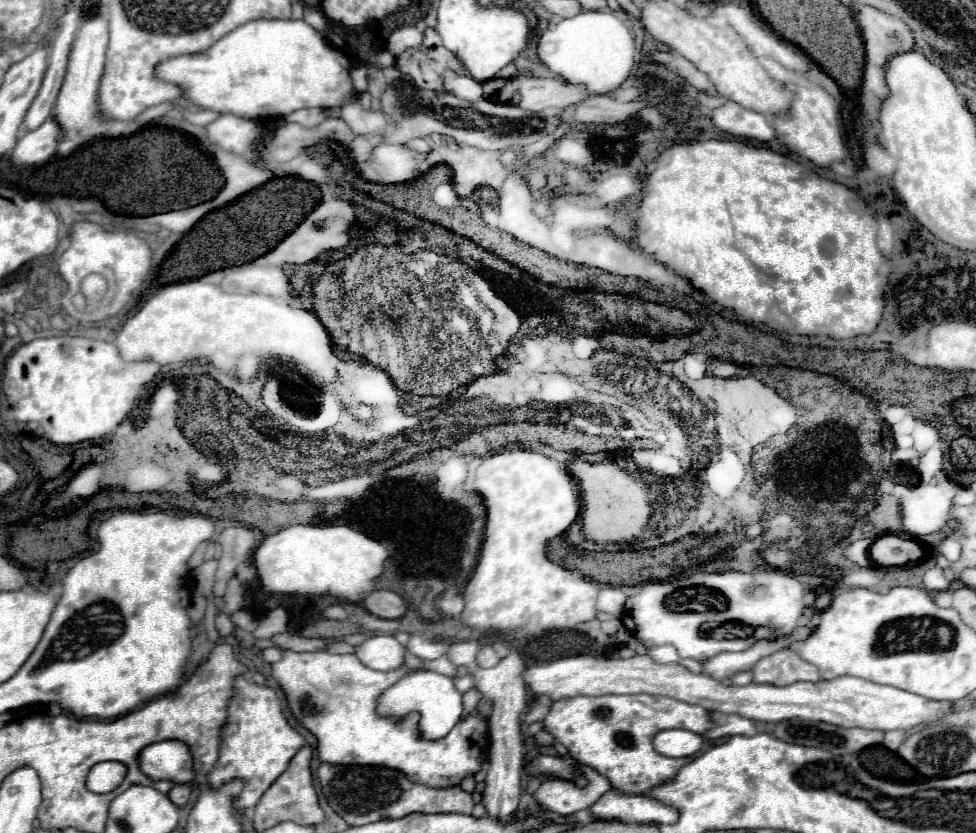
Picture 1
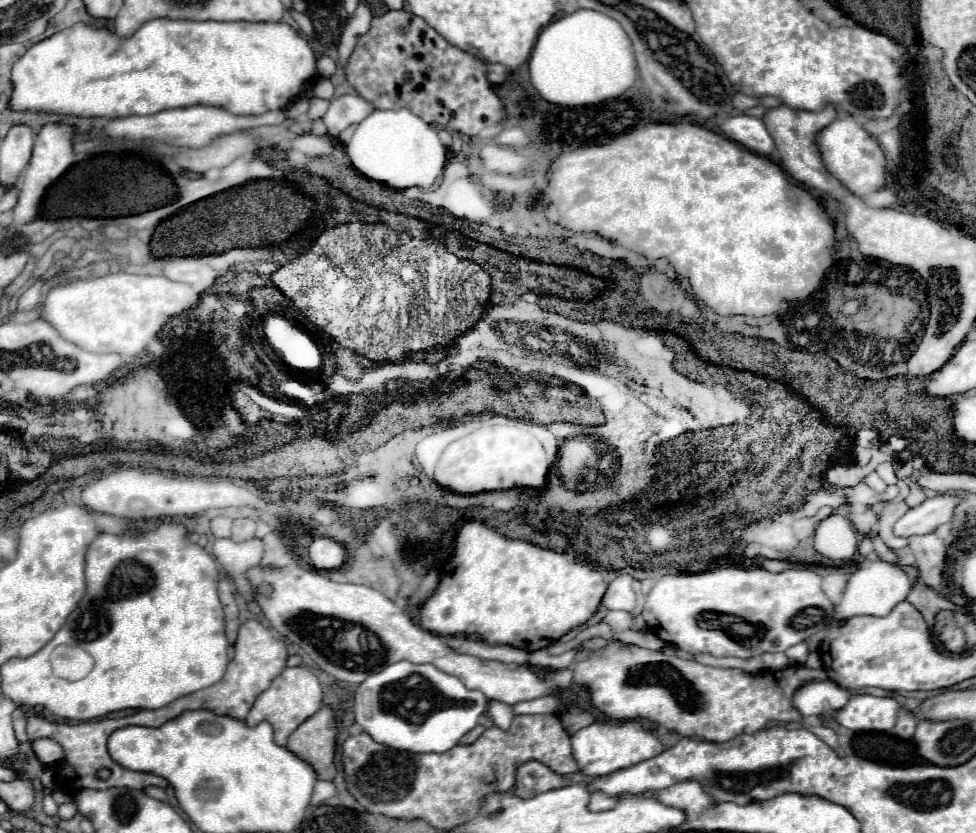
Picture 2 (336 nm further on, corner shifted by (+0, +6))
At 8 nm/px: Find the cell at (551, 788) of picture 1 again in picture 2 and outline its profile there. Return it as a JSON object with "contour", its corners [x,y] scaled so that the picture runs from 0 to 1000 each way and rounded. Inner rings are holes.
{"contour":[[[638,866],[634,870],[630,868],[608,868],[603,873],[593,875],[585,885],[587,906],[599,930],[624,930],[634,923],[649,921],[657,914],[663,914],[675,904],[681,902],[679,892],[663,875],[659,875],[651,866]]]}

